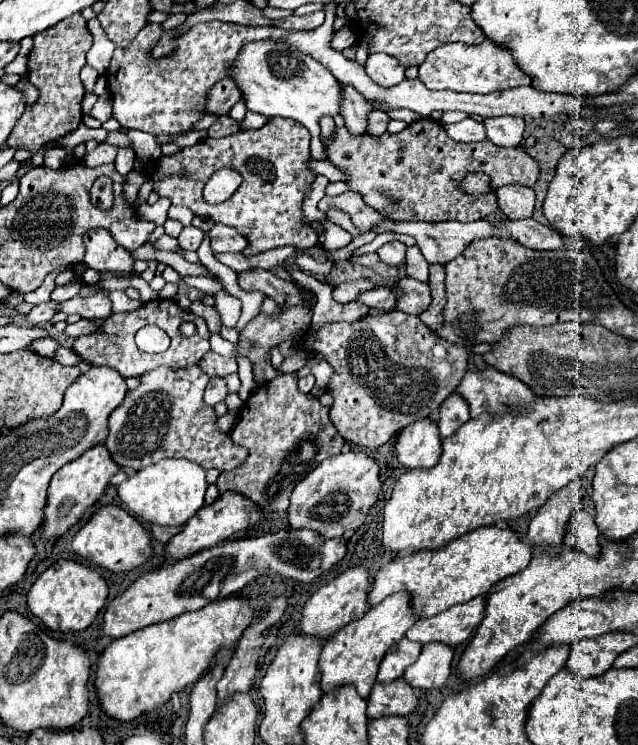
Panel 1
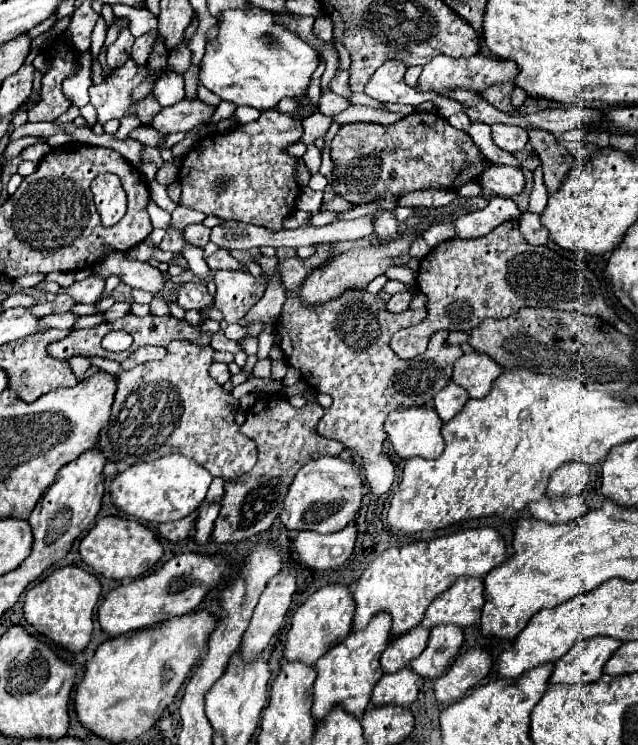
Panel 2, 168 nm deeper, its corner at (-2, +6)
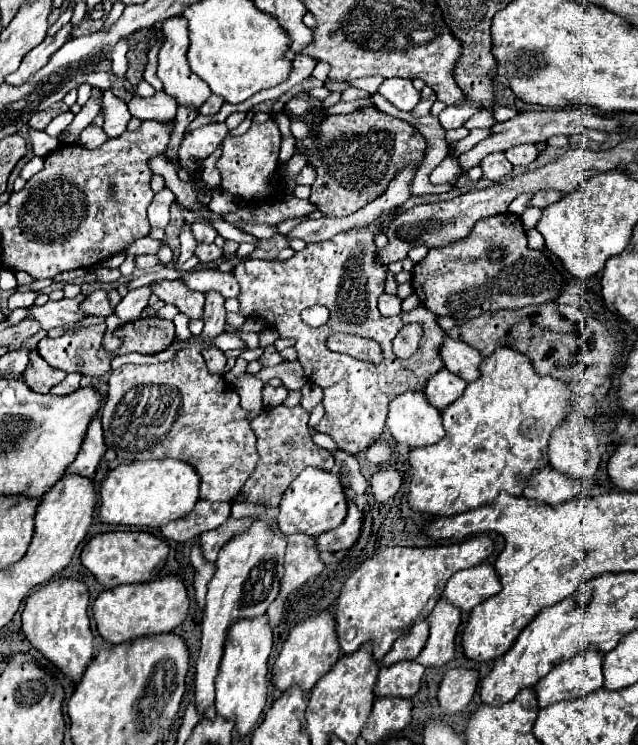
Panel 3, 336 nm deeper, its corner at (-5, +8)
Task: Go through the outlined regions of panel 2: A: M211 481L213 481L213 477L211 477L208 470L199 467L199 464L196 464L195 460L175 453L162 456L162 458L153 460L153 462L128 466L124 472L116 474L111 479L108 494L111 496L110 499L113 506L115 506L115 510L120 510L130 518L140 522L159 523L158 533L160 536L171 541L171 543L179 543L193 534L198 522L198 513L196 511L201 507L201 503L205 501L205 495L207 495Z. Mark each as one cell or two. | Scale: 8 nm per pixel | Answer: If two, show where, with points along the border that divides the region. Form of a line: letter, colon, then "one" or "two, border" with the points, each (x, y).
A: two, border (195, 513), (191, 512), (181, 519), (159, 523)

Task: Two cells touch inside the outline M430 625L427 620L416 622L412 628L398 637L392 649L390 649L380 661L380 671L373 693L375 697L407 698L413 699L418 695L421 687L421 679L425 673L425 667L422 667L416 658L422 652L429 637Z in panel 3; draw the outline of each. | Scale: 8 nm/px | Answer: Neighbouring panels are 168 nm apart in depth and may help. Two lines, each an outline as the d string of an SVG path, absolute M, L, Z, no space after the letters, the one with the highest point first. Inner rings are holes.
M427 620L414 623L410 630L395 640L392 649L382 657L380 665L388 667L404 660L416 660L428 641L429 629Z
M404 660L388 667L381 665L373 693L377 698L413 699L418 695L424 673L425 667L416 660Z

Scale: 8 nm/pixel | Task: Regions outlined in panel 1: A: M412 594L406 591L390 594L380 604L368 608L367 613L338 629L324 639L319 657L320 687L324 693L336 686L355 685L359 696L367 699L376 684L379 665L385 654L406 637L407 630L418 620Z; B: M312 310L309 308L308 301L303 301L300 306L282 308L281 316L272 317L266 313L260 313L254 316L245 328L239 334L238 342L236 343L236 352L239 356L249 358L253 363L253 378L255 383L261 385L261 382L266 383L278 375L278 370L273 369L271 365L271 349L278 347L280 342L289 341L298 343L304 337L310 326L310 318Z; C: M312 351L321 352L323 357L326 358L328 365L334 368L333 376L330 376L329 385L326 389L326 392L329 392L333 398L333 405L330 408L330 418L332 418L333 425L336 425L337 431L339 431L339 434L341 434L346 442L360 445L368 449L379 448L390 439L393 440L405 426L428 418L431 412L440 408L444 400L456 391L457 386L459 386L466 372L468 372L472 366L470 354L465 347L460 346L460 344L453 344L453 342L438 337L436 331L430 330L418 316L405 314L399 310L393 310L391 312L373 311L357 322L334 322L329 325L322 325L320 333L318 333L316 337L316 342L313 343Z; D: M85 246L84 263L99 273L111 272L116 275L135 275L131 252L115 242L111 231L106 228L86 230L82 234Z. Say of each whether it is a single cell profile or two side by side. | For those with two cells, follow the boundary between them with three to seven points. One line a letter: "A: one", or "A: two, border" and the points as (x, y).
A: one
B: one
C: one
D: one

